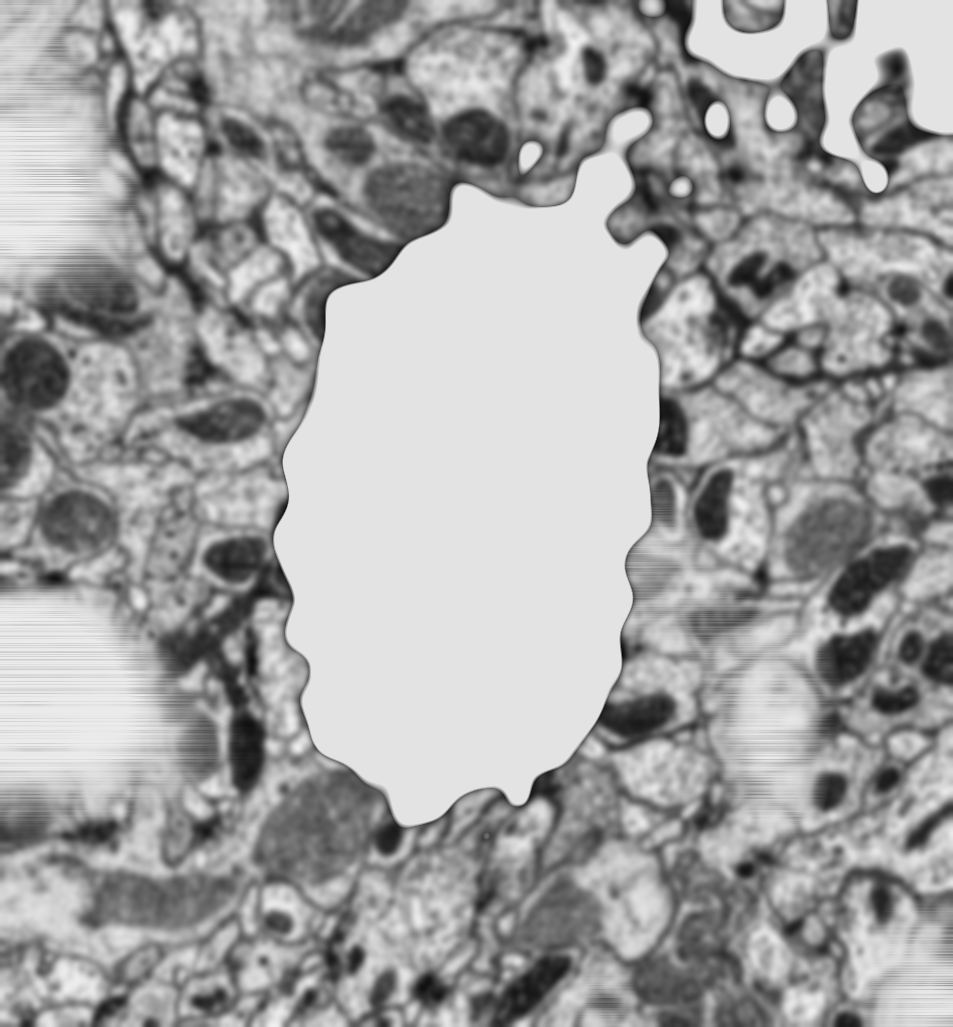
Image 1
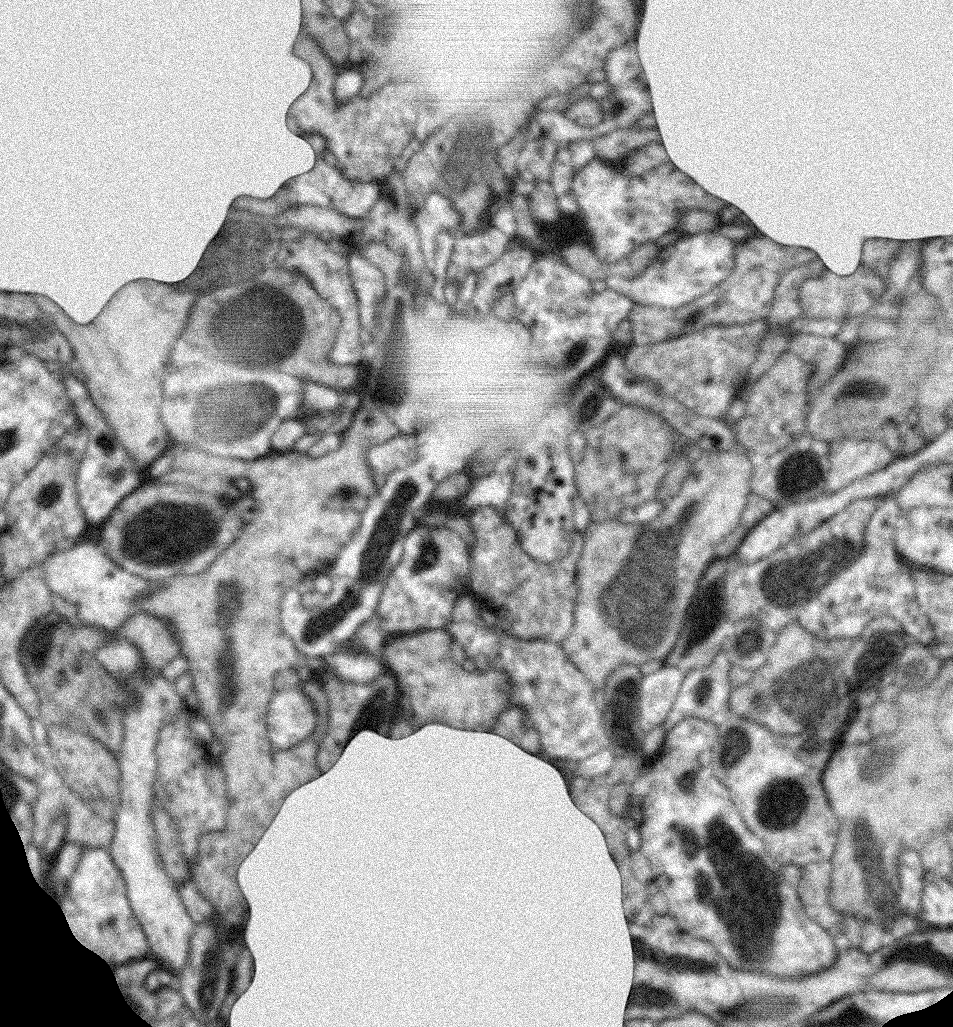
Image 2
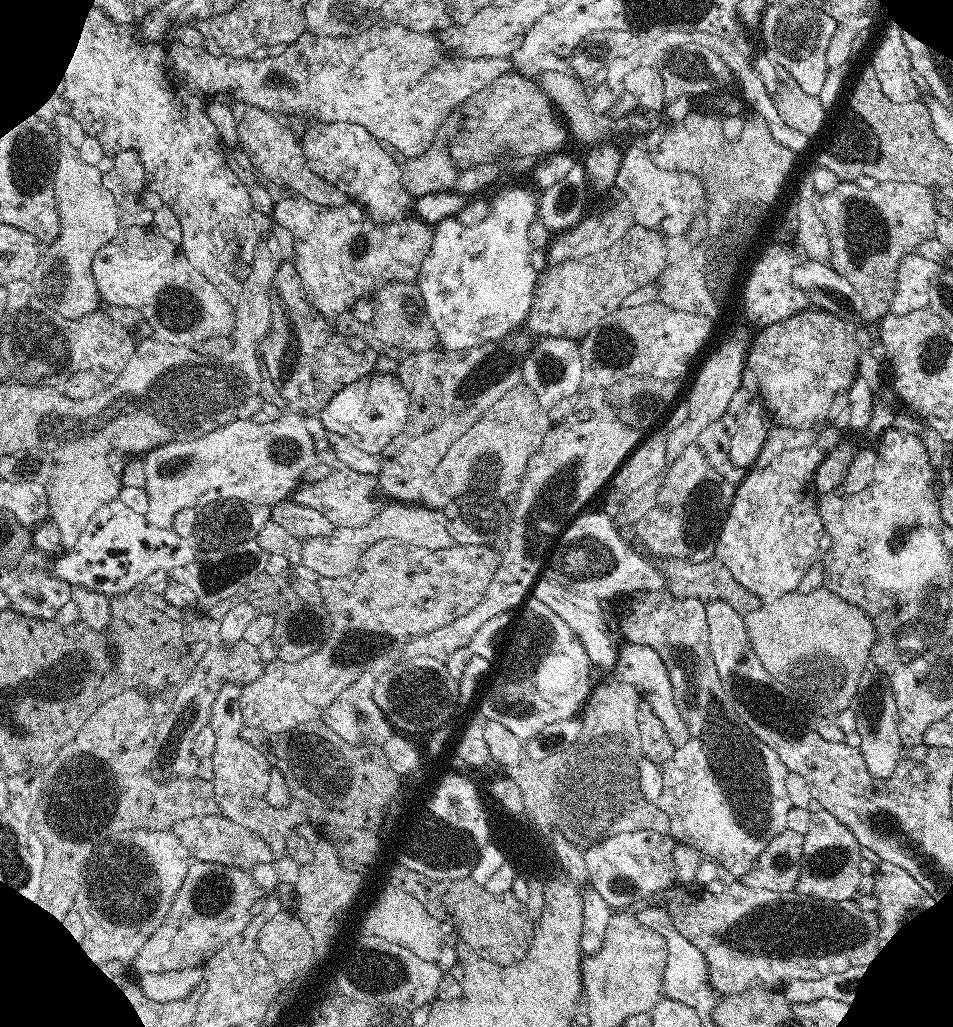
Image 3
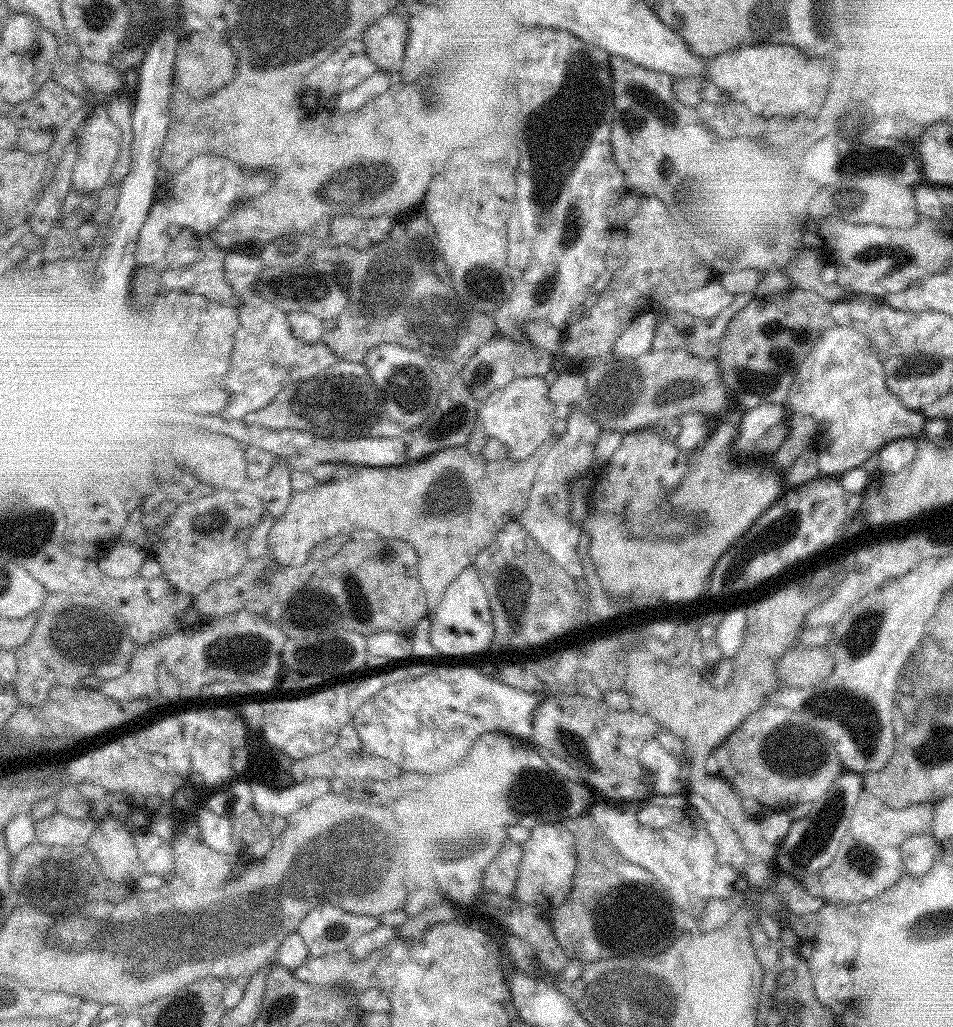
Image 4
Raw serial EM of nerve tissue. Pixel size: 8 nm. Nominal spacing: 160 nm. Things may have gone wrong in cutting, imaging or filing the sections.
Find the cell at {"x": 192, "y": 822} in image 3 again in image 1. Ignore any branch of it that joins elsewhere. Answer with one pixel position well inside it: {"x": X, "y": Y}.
{"x": 75, "y": 527}

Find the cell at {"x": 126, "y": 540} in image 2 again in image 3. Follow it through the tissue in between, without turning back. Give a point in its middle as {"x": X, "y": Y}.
{"x": 804, "y": 361}

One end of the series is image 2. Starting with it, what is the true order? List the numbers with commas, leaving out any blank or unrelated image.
2, 4, 1, 3

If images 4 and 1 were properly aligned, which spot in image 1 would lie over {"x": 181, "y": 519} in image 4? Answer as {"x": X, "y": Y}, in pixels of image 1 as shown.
{"x": 207, "y": 423}

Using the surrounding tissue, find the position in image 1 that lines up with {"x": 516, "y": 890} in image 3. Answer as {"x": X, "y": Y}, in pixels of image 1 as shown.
{"x": 201, "y": 816}

